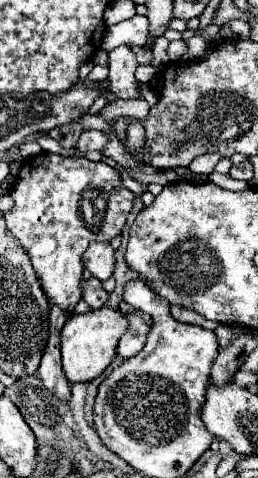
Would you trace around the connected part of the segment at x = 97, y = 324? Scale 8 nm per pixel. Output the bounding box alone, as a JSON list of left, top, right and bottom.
[61,307,127,383]

